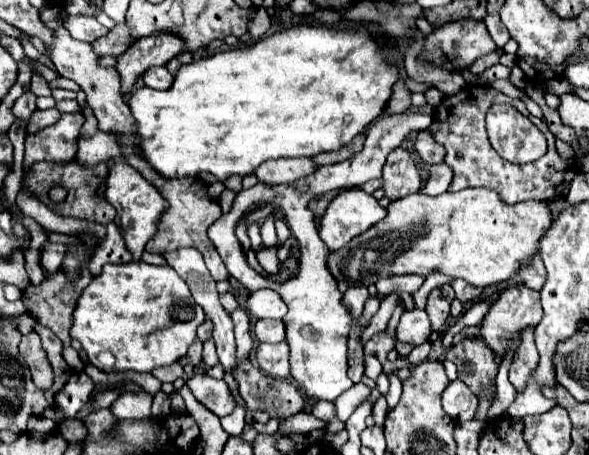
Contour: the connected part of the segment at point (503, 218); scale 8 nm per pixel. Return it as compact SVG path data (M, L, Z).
M467 188L467 190L461 190L461 192L447 192L447 194L439 194L439 196L427 196L427 194L411 194L411 196L405 196L405 198L399 198L399 200L393 200L389 206L387 206L387 216L377 222L375 226L371 226L369 230L365 230L363 234L355 236L349 244L345 244L341 250L335 250L329 254L327 258L327 266L329 266L329 272L333 274L333 278L337 282L347 282L349 286L371 286L375 284L377 280L381 278L389 278L389 276L395 276L395 274L419 274L419 276L427 276L427 274L433 274L433 272L439 272L439 274L445 274L449 278L463 278L465 282L469 282L471 286L489 286L489 284L497 284L497 282L503 282L503 280L509 280L521 264L525 264L537 250L539 250L539 238L543 236L543 230L547 230L547 226L551 226L551 212L549 212L549 206L547 204L539 204L539 202L519 202L519 204L505 204L497 198L497 194L493 190L487 190L487 188Z

